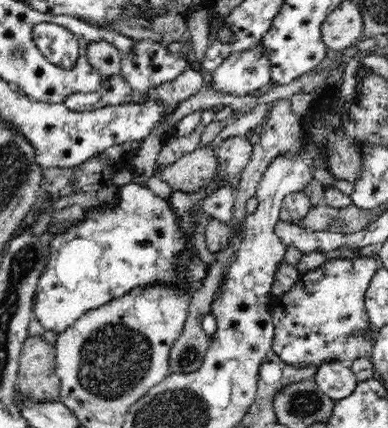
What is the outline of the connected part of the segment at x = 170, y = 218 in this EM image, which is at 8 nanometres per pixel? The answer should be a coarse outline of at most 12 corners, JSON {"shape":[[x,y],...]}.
{"shape":[[117,187],[45,237],[32,310],[63,333],[83,313],[207,265],[167,200]]}

